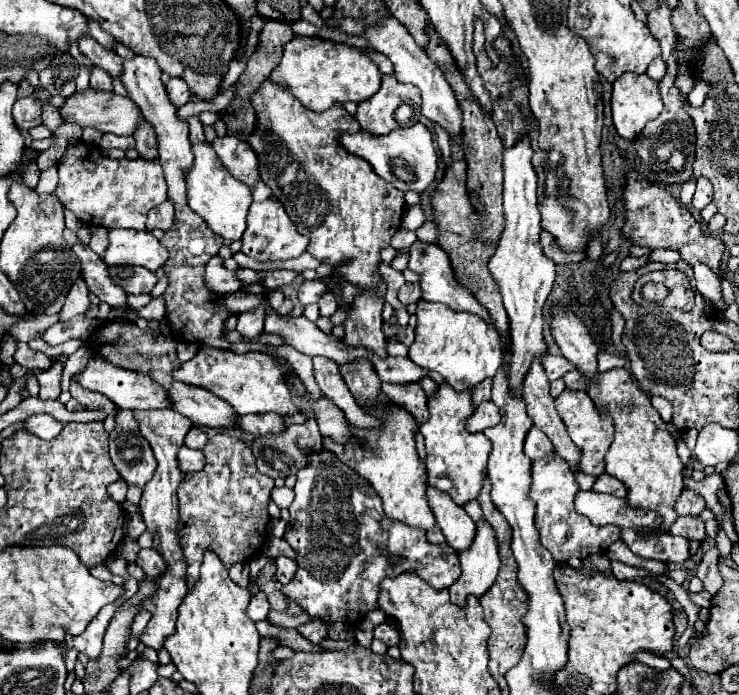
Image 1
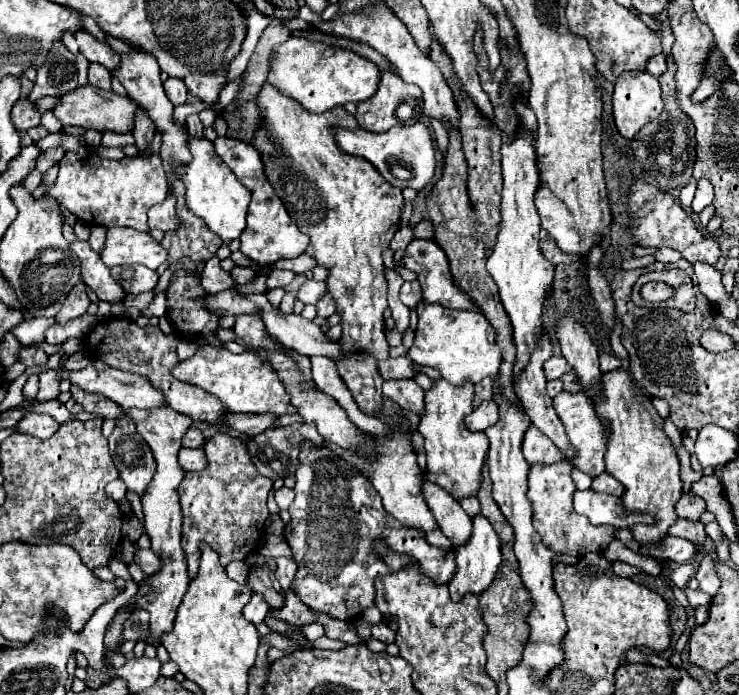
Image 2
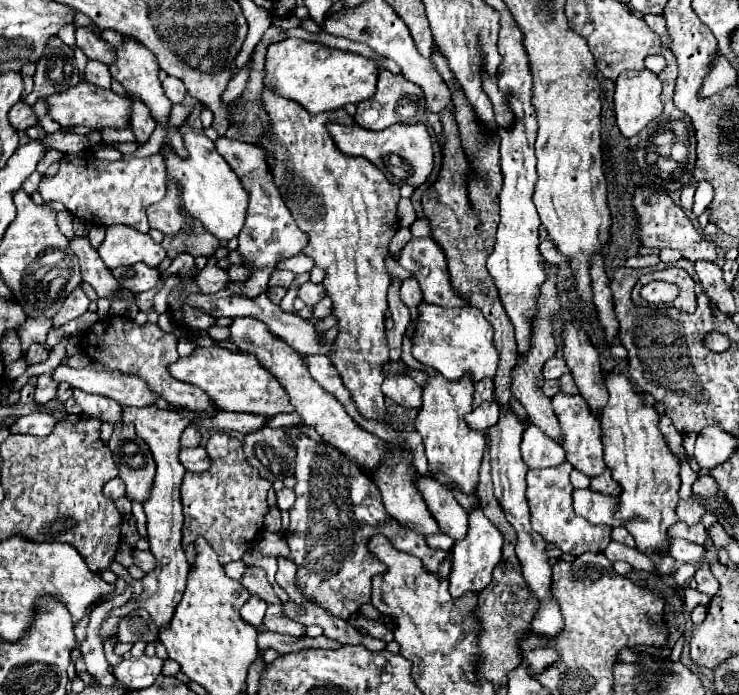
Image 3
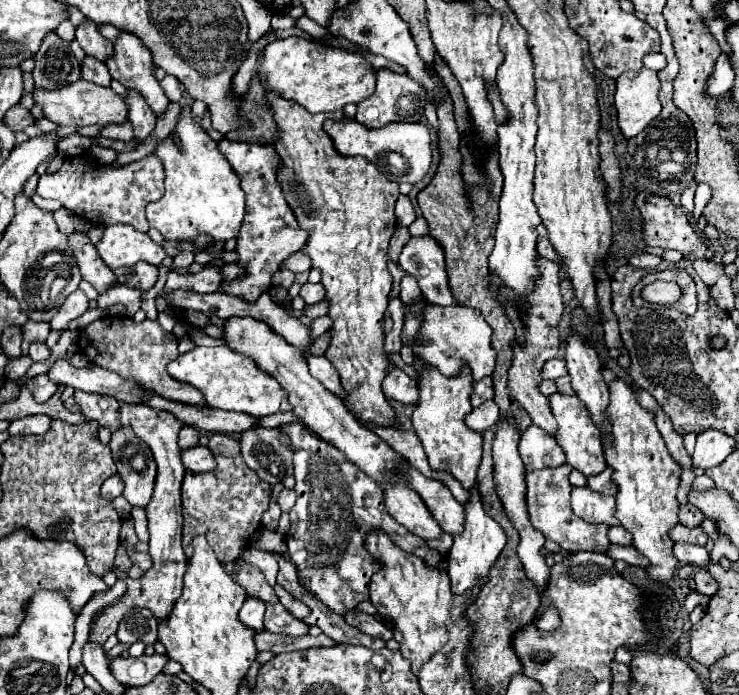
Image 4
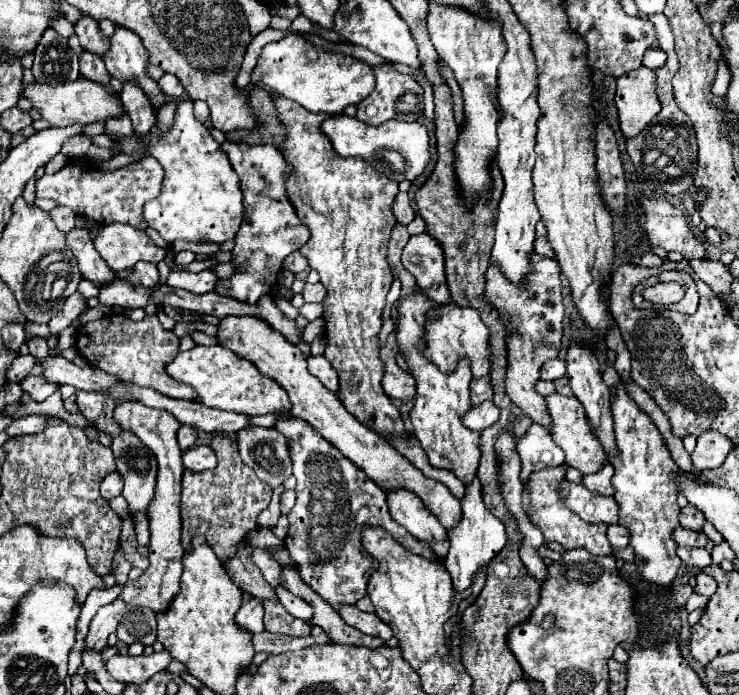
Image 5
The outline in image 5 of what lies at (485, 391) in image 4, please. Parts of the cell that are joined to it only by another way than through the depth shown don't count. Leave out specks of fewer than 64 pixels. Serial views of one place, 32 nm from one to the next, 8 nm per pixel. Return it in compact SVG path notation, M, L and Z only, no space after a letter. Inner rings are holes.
M474 378L470 382L470 400L472 406L478 406L484 400L492 400L492 386L490 386L490 378Z

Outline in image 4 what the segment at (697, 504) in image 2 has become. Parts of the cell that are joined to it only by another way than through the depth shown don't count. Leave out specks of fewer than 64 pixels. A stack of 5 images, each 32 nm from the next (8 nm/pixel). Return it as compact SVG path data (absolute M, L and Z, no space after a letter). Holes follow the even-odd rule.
M682 504L680 506L680 524L688 526L688 528L698 528L704 520L704 514L694 506L694 504Z

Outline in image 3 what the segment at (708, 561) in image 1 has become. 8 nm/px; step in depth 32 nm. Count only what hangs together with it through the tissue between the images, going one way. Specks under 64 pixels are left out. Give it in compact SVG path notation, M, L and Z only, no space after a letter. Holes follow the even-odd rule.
M708 562L700 564L700 568L698 568L696 574L694 574L694 580L696 580L696 584L698 584L698 586L696 586L698 592L704 592L704 594L708 594L708 596L714 596L714 594L718 592L718 580L712 576Z

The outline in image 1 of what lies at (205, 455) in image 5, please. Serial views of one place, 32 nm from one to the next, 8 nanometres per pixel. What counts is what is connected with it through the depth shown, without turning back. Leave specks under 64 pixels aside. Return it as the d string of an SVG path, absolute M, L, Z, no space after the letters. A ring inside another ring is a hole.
M182 446L178 452L178 466L182 472L198 472L204 468L204 454L202 450L192 450Z

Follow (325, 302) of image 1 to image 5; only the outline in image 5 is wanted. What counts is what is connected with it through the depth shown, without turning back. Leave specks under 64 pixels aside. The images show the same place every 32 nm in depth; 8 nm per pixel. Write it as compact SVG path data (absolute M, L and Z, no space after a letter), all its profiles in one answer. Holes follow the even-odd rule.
M305 303L299 309L300 315L308 319L309 321L313 321L322 316L324 313L324 308L322 303Z

